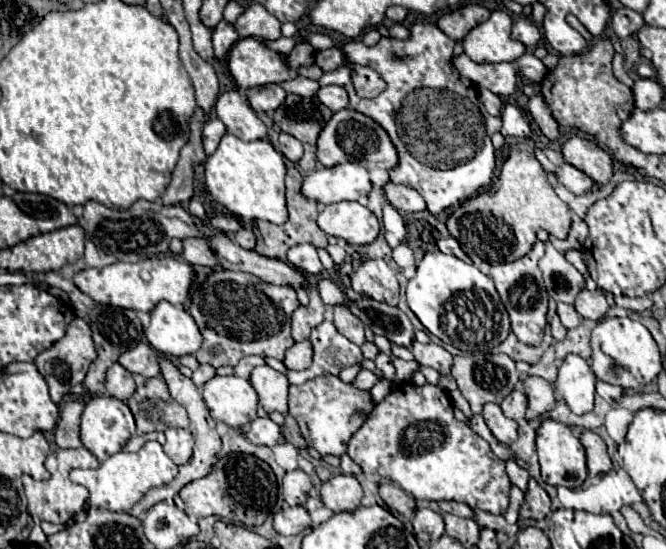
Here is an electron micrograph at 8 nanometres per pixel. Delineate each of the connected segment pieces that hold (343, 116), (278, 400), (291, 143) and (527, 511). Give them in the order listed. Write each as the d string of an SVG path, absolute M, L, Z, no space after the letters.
M342 108L332 114L326 128L322 128L318 136L316 158L328 168L342 162L358 162L366 170L374 170L374 168L392 170L398 166L398 152L388 132L376 120L370 120L370 116L362 116L362 112L356 112L352 108Z
M264 364L264 366L258 366L252 370L250 384L258 392L260 404L268 414L272 414L274 410L278 410L282 414L288 412L290 382L288 382L286 374L280 374L274 368L270 368L268 364Z
M280 132L280 152L290 160L290 162L300 162L302 158L302 142L296 140L294 136Z
M530 478L528 490L526 490L526 502L520 508L520 516L540 520L548 514L550 506L552 506L552 502L550 502L550 496L546 494L546 490L534 478Z

